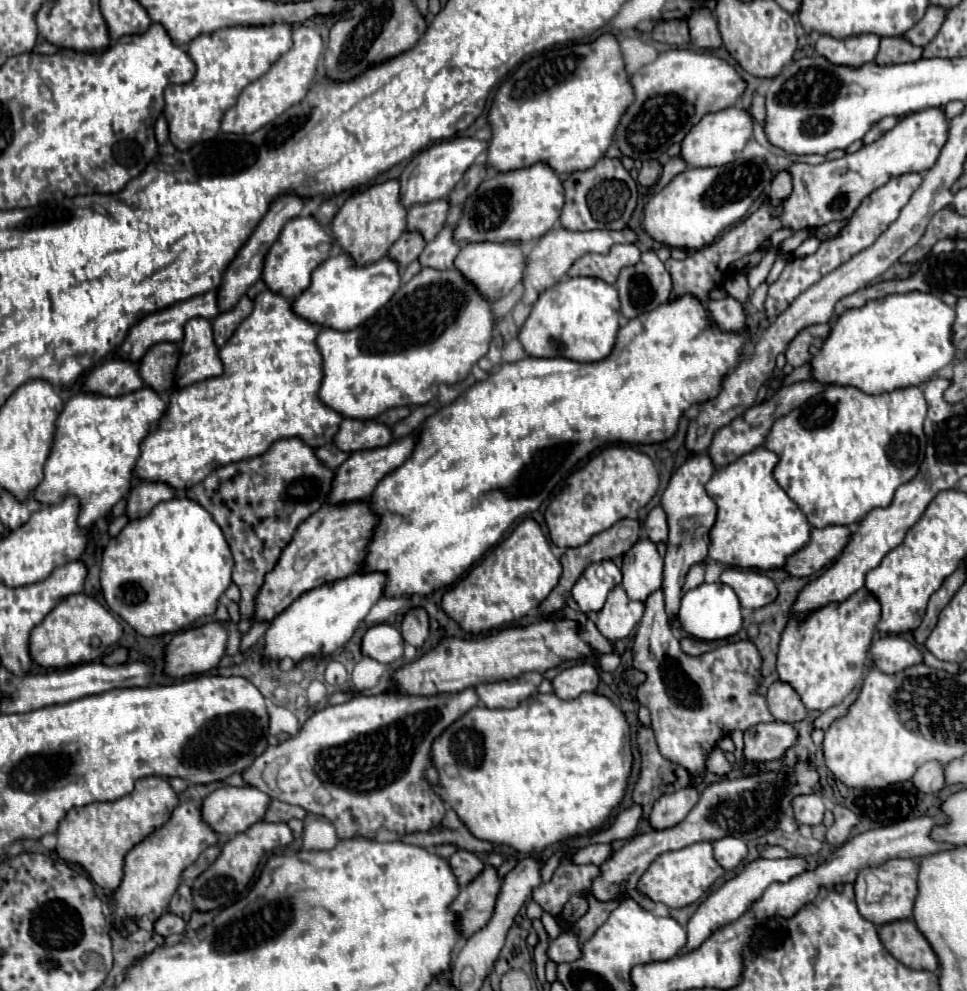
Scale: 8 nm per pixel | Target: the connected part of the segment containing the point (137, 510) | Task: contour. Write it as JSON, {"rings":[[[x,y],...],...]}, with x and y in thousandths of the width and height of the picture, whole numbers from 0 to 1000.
{"rings":[[[145,486],[141,488],[137,494],[134,494],[134,501],[132,501],[132,523],[134,525],[141,525],[141,523],[147,523],[149,519],[153,519],[163,507],[168,505],[178,505],[186,501],[186,496],[170,486]]]}

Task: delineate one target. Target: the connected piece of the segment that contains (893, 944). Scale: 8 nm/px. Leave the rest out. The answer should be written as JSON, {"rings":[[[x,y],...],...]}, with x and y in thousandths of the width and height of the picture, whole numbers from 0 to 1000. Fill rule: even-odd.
{"rings":[[[927,928],[908,934],[914,957],[943,979],[970,979],[970,967],[945,928]]]}

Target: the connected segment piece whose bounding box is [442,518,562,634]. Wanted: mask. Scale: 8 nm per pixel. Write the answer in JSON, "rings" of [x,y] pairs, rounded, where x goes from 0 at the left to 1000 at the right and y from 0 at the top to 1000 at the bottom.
{"rings":[[[542,523],[525,543],[521,543],[501,563],[513,563],[509,569],[490,571],[476,587],[457,601],[457,616],[486,640],[507,638],[519,630],[538,626],[550,614],[565,605],[581,581],[581,569],[571,559],[569,549],[556,527]]]}

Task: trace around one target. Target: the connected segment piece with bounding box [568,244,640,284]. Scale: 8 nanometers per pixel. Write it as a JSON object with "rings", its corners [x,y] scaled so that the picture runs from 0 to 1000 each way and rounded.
{"rings":[[[637,246],[629,256],[606,256],[592,266],[587,279],[616,279],[629,287],[635,287],[641,272],[662,262],[658,246]]]}

